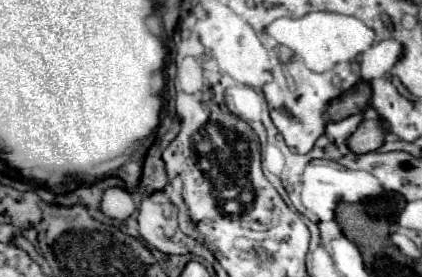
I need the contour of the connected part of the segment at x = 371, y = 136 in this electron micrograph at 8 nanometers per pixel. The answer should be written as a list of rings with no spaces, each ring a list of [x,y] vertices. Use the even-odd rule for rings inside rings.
[[[381,119],[363,121],[357,131],[349,137],[349,147],[353,153],[371,153],[377,151],[385,143],[387,129]]]

